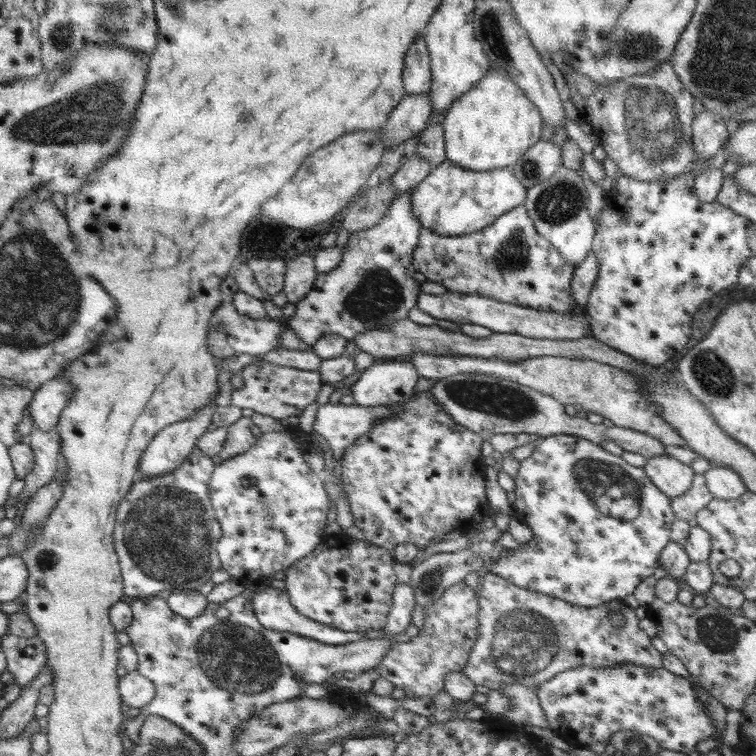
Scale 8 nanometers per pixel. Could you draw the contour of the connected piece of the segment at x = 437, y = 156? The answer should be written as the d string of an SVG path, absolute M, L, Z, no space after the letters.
M431 123L420 133L415 154L425 158L432 167L448 160L445 128L442 123Z

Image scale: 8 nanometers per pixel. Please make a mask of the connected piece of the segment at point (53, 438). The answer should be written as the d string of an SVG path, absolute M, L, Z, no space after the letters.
M58 424L47 431L34 427L29 437L29 444L35 452L35 467L25 477L25 486L20 493L23 500L35 497L41 487L49 484L61 464L61 433Z

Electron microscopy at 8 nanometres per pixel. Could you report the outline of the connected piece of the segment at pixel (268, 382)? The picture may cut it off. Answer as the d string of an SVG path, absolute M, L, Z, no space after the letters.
M255 359L240 373L243 385L231 394L231 403L242 408L250 408L254 412L271 416L275 419L287 416L301 416L303 410L313 404L323 388L324 380L320 372L300 368L281 366Z

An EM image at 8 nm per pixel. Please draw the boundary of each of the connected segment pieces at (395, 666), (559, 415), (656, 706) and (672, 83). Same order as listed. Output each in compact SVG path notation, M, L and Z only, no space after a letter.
M465 582L451 586L445 590L445 595L437 600L427 610L423 611L423 628L417 636L408 642L396 643L385 656L382 671L367 671L356 674L352 679L343 678L335 681L330 676L330 682L335 682L339 688L346 688L354 693L367 692L373 688L377 677L384 677L405 692L405 696L433 697L445 690L445 677L451 672L461 672L471 659L471 652L480 635L479 614L480 602L477 589L471 589Z
M457 374L438 380L431 388L435 402L449 414L453 420L465 428L472 429L477 434L484 435L489 441L496 434L527 433L547 437L551 435L571 435L592 441L593 444L601 442L614 442L623 451L640 454L645 459L653 455L665 455L665 448L659 440L641 432L618 426L605 427L602 423L592 424L585 418L575 415L569 416L563 411L563 405L552 396L529 388L518 382L487 374Z
M618 664L608 668L577 666L557 673L553 678L541 683L538 694L549 730L564 737L571 745L588 746L595 742L607 743L613 732L629 730L650 736L663 750L674 750L687 755L695 751L697 742L713 738L715 734L713 719L709 717L703 703L697 699L695 688L685 678L671 674L662 667L646 668L635 664Z
M668 62L659 64L651 73L636 75L602 86L593 85L581 74L571 73L563 76L569 88L569 98L578 117L591 126L592 134L597 136L606 157L617 166L618 174L638 182L667 181L697 168L699 162L691 147L693 97L689 95L689 90L684 89L684 85Z

